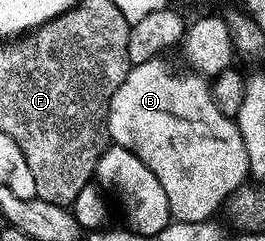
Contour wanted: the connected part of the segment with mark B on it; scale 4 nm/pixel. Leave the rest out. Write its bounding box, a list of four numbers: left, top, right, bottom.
[107,59,249,221]

